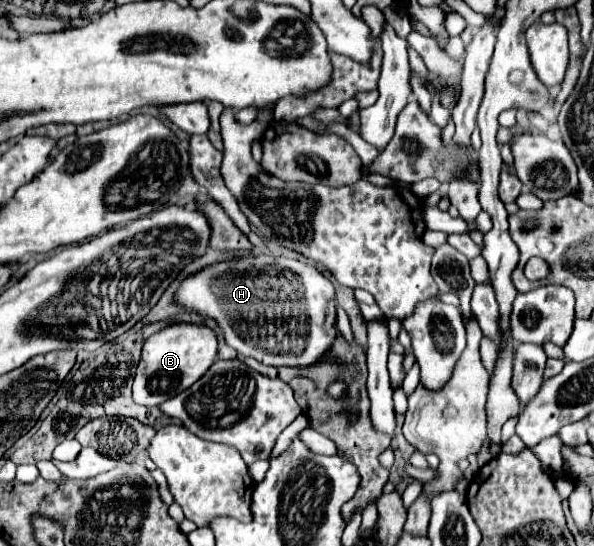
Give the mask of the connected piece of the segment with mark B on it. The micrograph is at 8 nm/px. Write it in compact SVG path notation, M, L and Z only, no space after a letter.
M175 321L165 329L147 337L141 353L141 361L137 365L135 381L133 381L133 399L139 405L155 407L169 397L189 389L217 359L217 335L211 327L203 323L183 323Z

